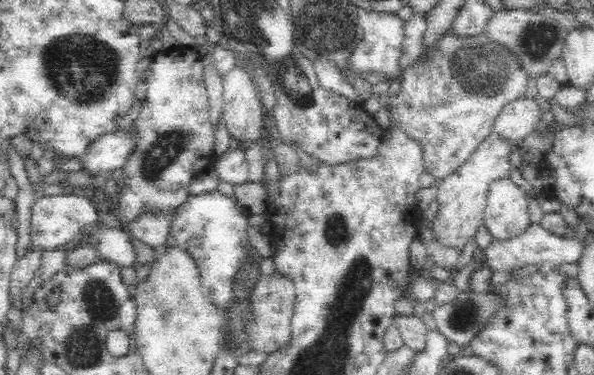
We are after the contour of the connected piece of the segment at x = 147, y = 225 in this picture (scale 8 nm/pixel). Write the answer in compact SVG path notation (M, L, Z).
M146 215L141 217L136 223L132 223L128 230L128 236L144 243L146 247L162 251L166 246L166 238L169 236L170 225L173 215Z

